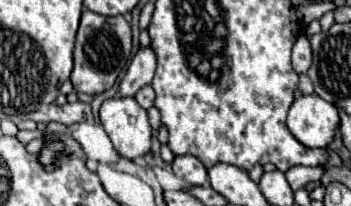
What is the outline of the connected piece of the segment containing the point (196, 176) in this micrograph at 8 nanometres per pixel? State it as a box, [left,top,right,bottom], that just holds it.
[171,155,207,185]

